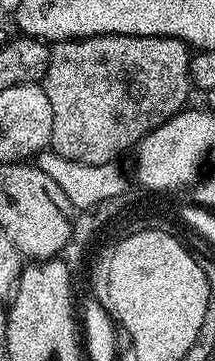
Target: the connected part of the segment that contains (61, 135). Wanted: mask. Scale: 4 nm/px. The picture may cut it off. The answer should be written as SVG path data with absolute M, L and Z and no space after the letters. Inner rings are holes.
M84 36L80 40L59 40L50 49L50 61L46 77L40 81L42 88L48 94L48 102L52 102L52 138L49 147L56 154L68 158L72 162L85 164L108 164L117 161L121 152L126 152L135 147L143 136L157 128L165 120L171 120L177 112L187 107L186 100L192 93L190 78L190 60L192 57L191 45L184 40L168 38L167 36Z

